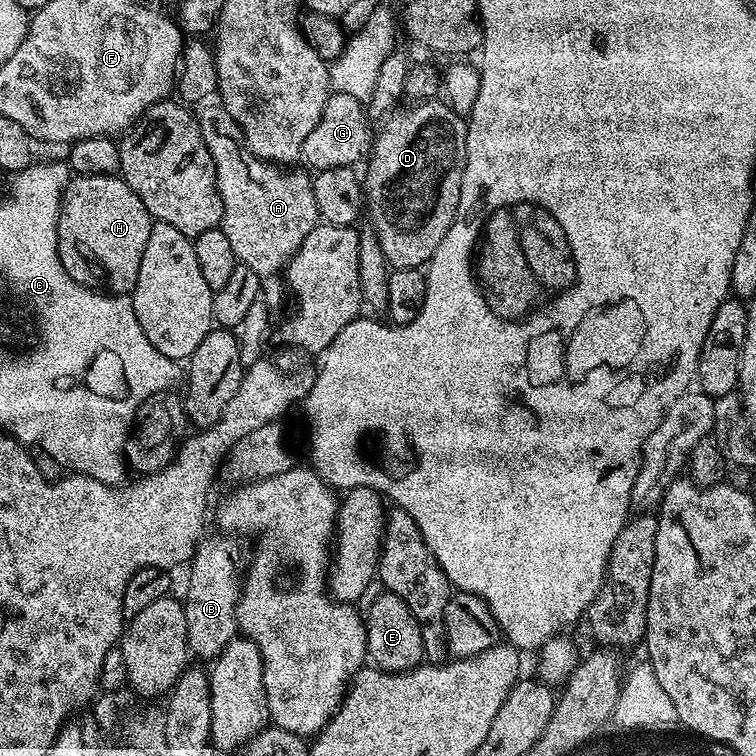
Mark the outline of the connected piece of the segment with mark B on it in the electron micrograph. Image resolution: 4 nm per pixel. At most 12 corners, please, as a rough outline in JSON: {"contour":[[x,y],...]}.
{"contour":[[201,539],[187,569],[188,651],[205,662],[238,634],[235,539]]}

